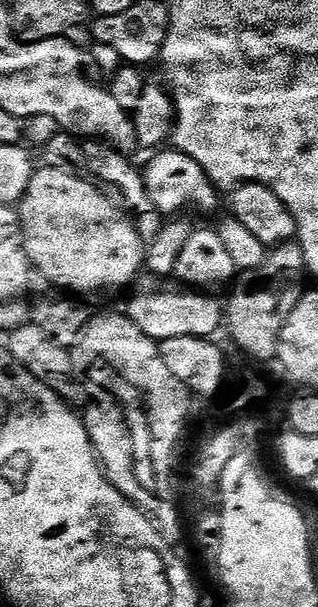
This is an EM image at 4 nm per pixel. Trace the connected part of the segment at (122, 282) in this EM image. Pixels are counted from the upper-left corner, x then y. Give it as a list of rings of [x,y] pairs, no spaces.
[[[42,166],[35,171],[32,182],[20,201],[26,256],[37,275],[67,293],[118,292],[121,288],[128,287],[138,275],[143,275],[147,245],[138,233],[135,221],[102,193],[103,189],[97,183],[82,179],[86,178],[59,168]]]

